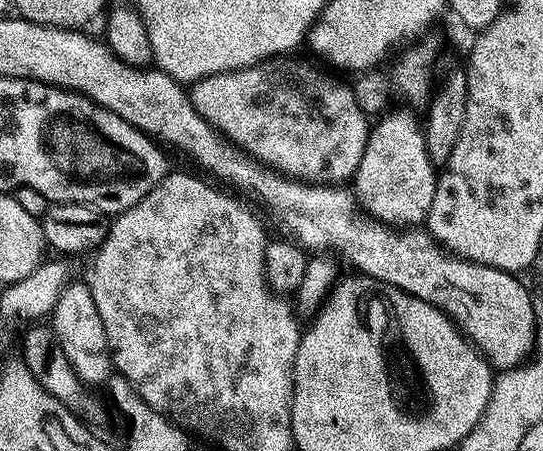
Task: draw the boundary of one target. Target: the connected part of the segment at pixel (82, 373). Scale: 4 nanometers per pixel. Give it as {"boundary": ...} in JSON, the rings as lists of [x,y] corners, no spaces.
{"boundary":[[[74,280],[67,285],[66,291],[54,305],[52,329],[57,349],[62,350],[64,356],[68,356],[68,364],[83,384],[91,388],[101,382],[103,385],[109,379],[112,363],[108,340],[100,324],[100,312],[96,312],[96,300],[92,300],[92,292],[85,281]]]}

